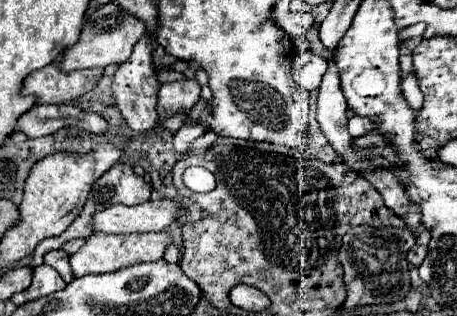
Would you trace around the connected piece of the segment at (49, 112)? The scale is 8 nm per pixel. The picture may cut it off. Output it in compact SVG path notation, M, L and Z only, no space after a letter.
M34 105L18 121L18 129L28 137L42 137L66 126L78 126L94 134L104 135L108 129L106 121L95 113L80 111L74 105Z

